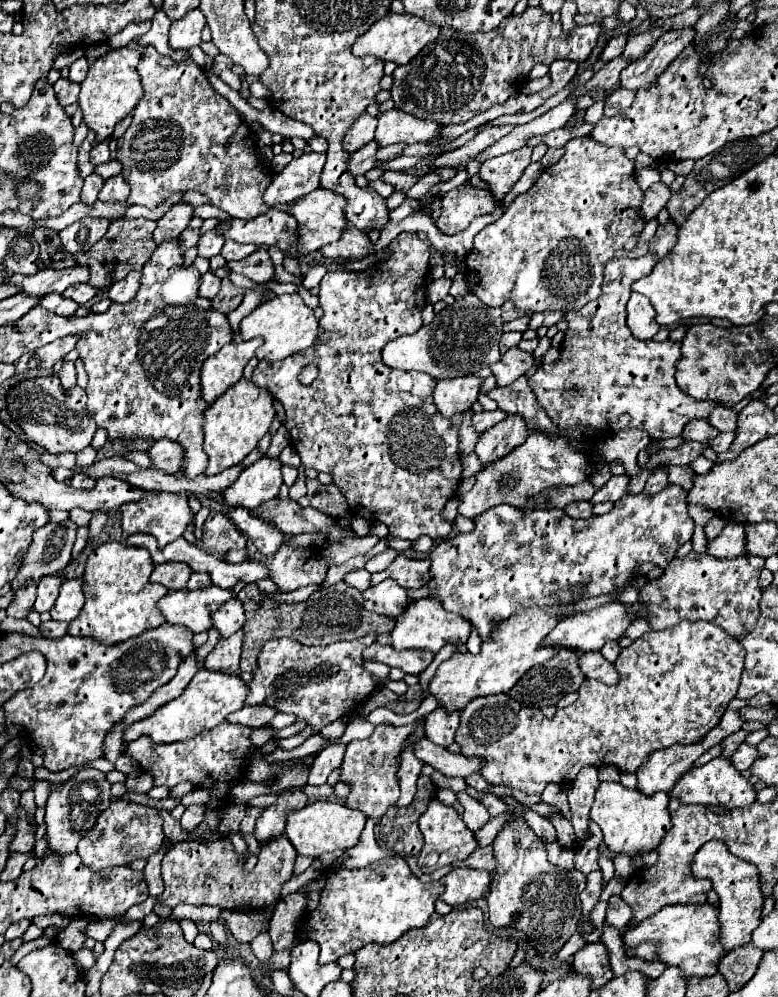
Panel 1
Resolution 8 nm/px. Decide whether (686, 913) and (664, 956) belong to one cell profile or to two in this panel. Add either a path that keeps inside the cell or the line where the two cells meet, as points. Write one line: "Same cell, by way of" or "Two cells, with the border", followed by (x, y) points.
Same cell, by way of (677, 931), (667, 941)

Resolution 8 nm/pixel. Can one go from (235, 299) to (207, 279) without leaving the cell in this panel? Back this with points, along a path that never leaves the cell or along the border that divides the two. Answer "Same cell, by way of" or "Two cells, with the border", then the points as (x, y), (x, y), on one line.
Two cells, with the border (212, 300), (220, 292), (222, 279)

